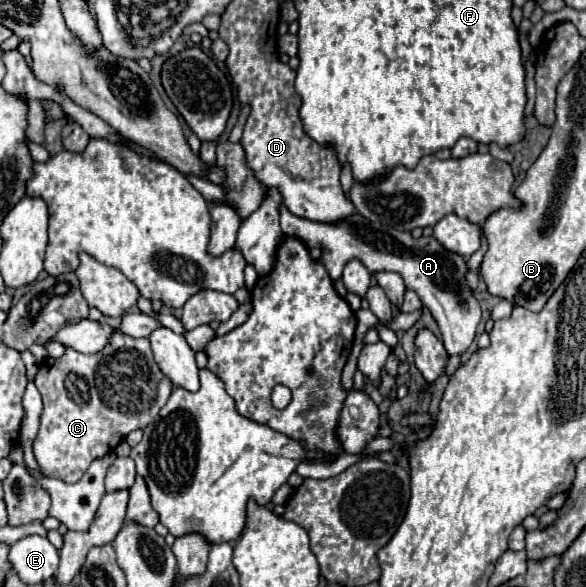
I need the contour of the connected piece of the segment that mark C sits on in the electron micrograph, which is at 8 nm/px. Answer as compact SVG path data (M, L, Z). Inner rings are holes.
M121 331L113 333L109 345L95 355L65 351L59 359L45 359L35 377L35 385L45 405L41 415L41 429L33 443L35 459L41 475L61 479L65 483L77 483L85 475L91 461L111 453L131 431L145 429L173 391L171 381L161 373L153 359L149 339L135 339L123 335Z

